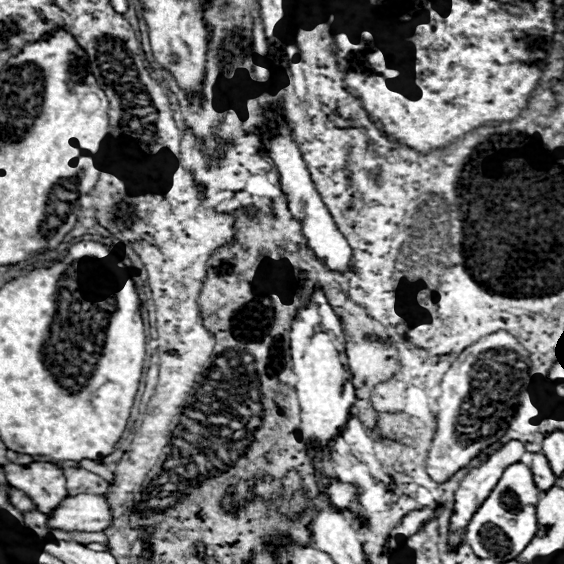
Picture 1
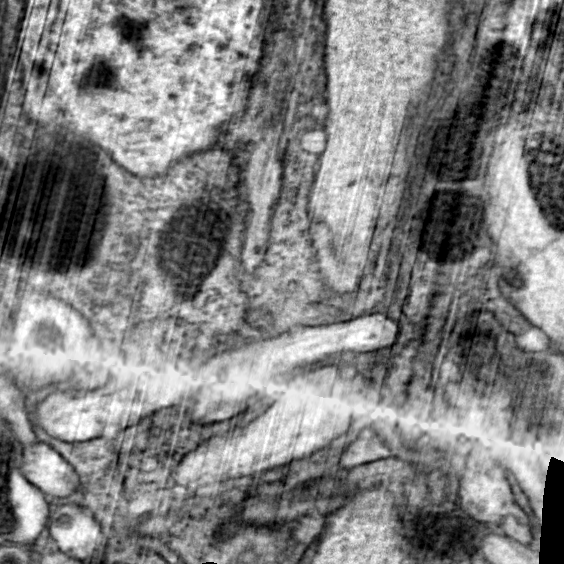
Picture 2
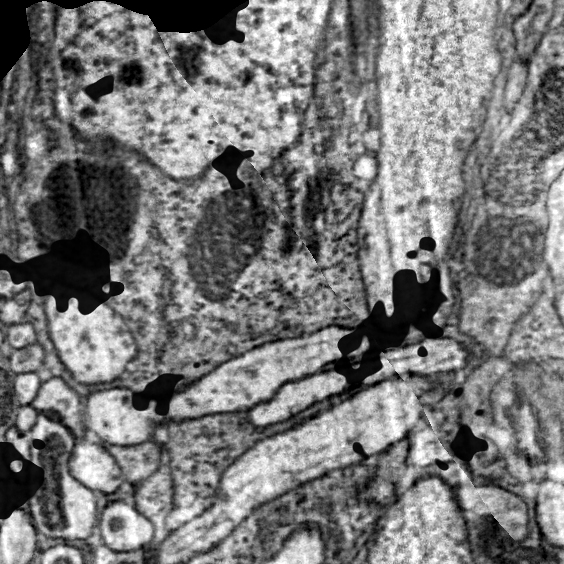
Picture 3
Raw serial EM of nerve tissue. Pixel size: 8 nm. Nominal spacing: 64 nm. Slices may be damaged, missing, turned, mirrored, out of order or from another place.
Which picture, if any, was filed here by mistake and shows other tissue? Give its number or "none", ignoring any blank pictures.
none

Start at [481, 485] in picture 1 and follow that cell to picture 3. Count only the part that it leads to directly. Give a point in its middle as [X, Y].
[54, 396]

